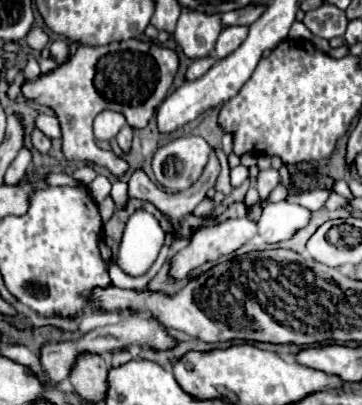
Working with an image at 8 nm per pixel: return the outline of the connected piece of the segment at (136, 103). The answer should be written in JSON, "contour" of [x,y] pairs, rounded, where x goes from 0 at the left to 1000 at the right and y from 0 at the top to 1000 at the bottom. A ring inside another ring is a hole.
{"contour":[[[365,94],[365,99],[337,99],[337,104],[309,104],[298,114],[215,114],[210,133],[193,138],[177,158],[166,158],[160,168],[149,168],[133,183],[116,183],[110,193],[88,198],[88,202],[66,202],[61,207],[61,237],[72,247],[88,247],[110,262],[133,262],[149,286],[166,301],[166,321],[171,321],[171,375],[177,390],[193,400],[249,400],[265,410],[287,410],[298,415],[320,440],[337,440],[354,425],[354,405],[337,390],[326,390],[304,370],[282,370],[262,353],[257,333],[260,291],[287,277],[287,272],[315,272],[331,277],[354,306],[365,306],[370,316],[398,316],[414,291],[431,281],[431,267],[442,262],[442,252],[459,242],[481,188],[492,173],[492,138],[448,114]]]}

